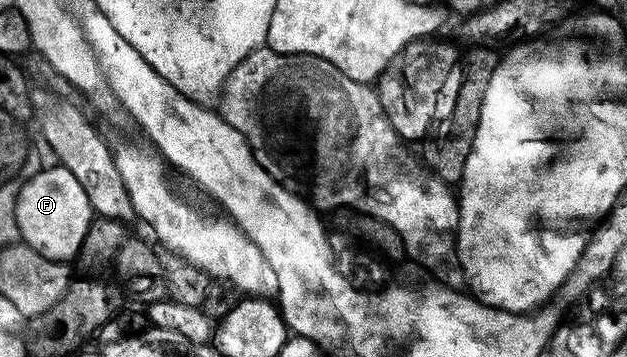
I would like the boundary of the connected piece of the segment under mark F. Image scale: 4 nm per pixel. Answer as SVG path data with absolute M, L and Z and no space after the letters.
M62 165L54 166L44 166L41 171L24 182L16 198L16 225L22 242L32 247L34 251L39 251L50 259L71 261L78 256L85 241L85 233L91 228L93 212L89 205L89 197L85 197L85 189L81 189L81 181L77 181L77 177L73 177L73 173L69 173L69 169L65 169Z

